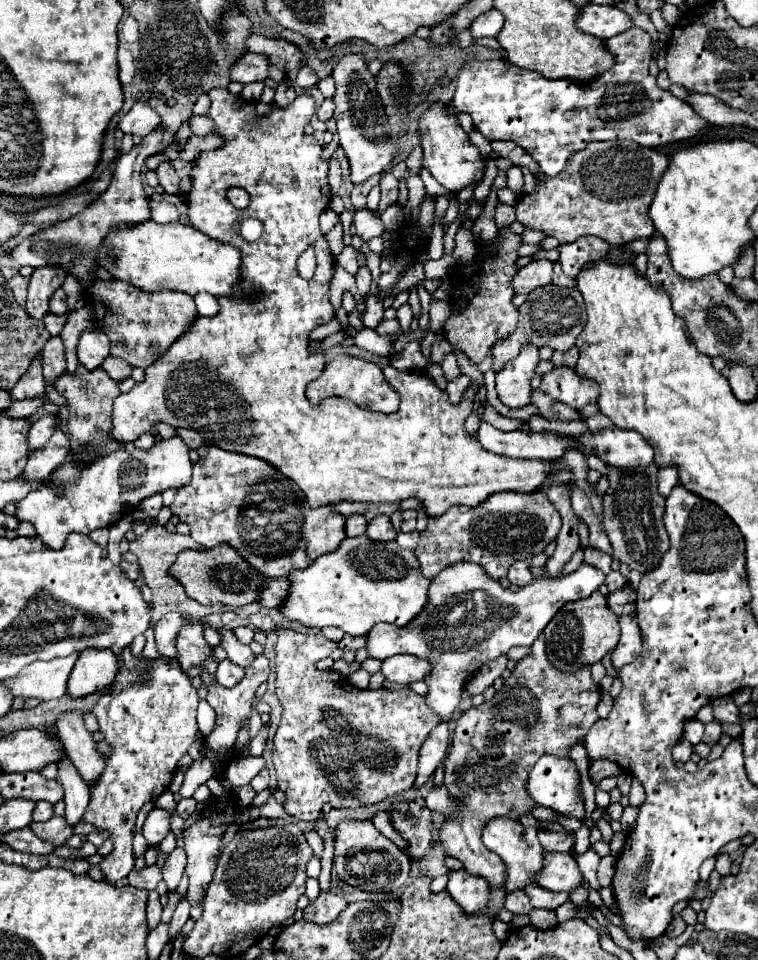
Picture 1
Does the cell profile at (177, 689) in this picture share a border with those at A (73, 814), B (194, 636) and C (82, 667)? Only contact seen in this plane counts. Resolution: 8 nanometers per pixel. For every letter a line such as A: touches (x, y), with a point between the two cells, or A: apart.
A: touches (87, 804)
B: touches (180, 665)
C: touches (117, 672)

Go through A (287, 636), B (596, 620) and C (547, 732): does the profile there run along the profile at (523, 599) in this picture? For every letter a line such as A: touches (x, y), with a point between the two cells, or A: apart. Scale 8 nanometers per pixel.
A: touches (427, 736)
B: touches (563, 606)
C: touches (447, 749)

